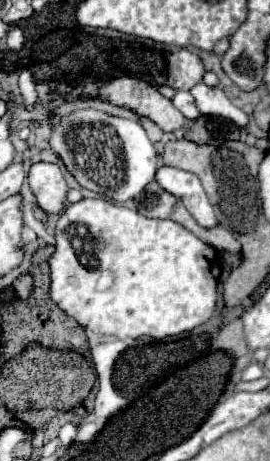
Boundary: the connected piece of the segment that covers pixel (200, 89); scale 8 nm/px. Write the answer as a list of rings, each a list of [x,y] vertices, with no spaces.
[[[196,84],[190,94],[196,98],[196,106],[202,114],[206,116],[222,116],[228,118],[232,122],[236,122],[238,126],[248,126],[248,118],[242,110],[238,110],[220,88],[210,88],[206,84]]]

